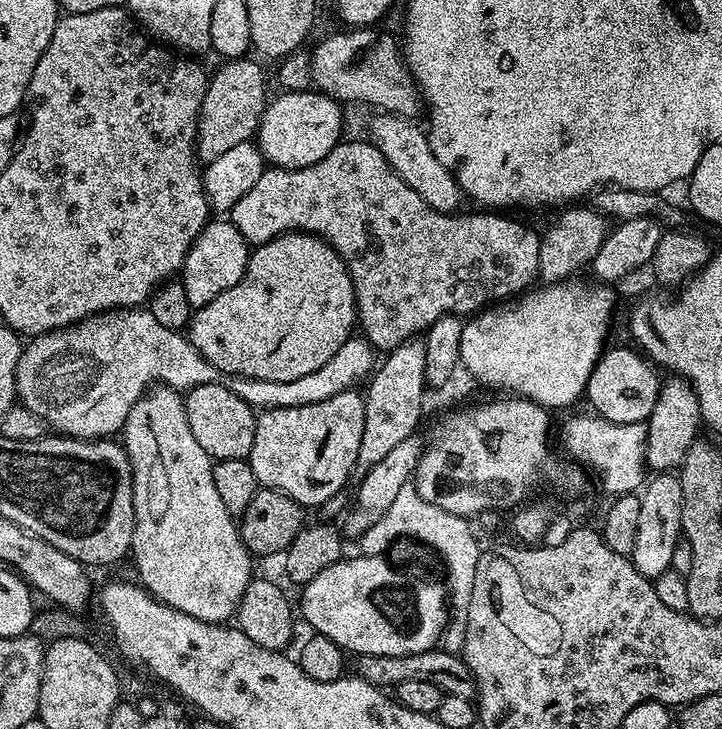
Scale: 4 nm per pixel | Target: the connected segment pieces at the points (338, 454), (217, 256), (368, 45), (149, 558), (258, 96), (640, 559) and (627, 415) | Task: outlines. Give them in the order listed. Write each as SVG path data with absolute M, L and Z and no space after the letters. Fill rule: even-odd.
M349 390L334 394L320 404L307 404L301 408L270 408L261 411L256 418L254 446L248 455L248 465L254 470L257 485L284 492L294 502L319 506L345 491L344 483L353 479L355 460L362 441L364 420L364 396Z
M212 218L204 225L198 238L190 246L184 259L182 283L186 298L193 309L206 306L206 302L214 302L218 294L230 290L230 286L238 286L248 265L250 246L242 238L242 234L228 218Z
M375 27L352 28L328 36L317 48L311 49L312 83L325 96L337 102L357 100L373 104L376 110L393 116L419 117L422 97L412 71L404 63L401 45L388 32L376 32Z
M149 388L142 399L134 402L126 418L122 443L128 453L134 482L136 521L130 556L136 559L139 583L157 600L174 610L182 610L182 614L190 614L190 618L198 618L207 624L231 621L246 586L254 579L254 556L240 536L237 521L230 510L226 510L218 489L214 487L214 461L194 439L186 418L184 396L175 388Z
M252 58L239 60L224 60L216 73L211 73L208 89L202 98L200 119L196 121L196 154L201 161L209 162L222 156L226 150L231 150L238 143L246 143L255 137L260 119L266 107L264 96L264 72L252 61Z
M661 472L653 475L639 493L640 509L638 510L638 535L630 557L633 566L643 576L655 578L658 574L669 571L674 558L674 546L682 538L682 482L679 475L672 472Z
M609 347L588 379L586 400L592 403L591 411L610 422L645 423L660 393L662 380L656 377L657 369L635 347L632 348Z

